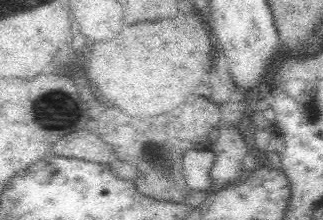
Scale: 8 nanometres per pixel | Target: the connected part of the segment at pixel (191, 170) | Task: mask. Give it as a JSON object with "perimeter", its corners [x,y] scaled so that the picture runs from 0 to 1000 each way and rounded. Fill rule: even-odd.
{"perimeter":[[[585,682],[567,723],[570,823],[579,850],[604,868],[604,877],[653,877],[663,868],[656,832],[647,832],[644,786],[653,777],[666,741],[666,691],[641,682]]]}

